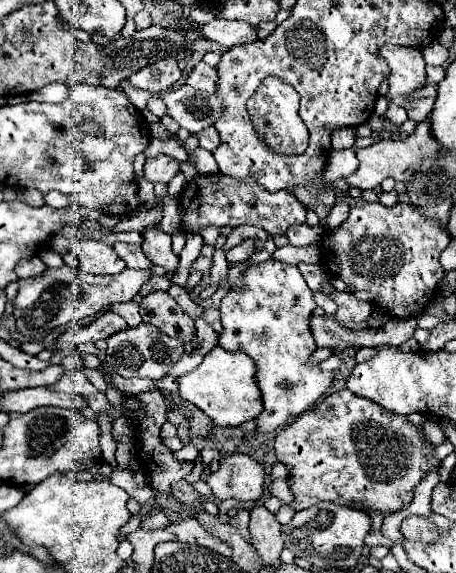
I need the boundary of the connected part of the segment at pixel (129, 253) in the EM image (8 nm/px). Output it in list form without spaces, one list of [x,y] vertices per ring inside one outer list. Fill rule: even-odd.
[[[115,242],[113,244],[115,252],[127,262],[127,268],[141,268],[141,270],[147,270],[147,268],[153,268],[151,260],[143,254],[141,246],[133,246],[133,244],[123,244],[123,242]]]

